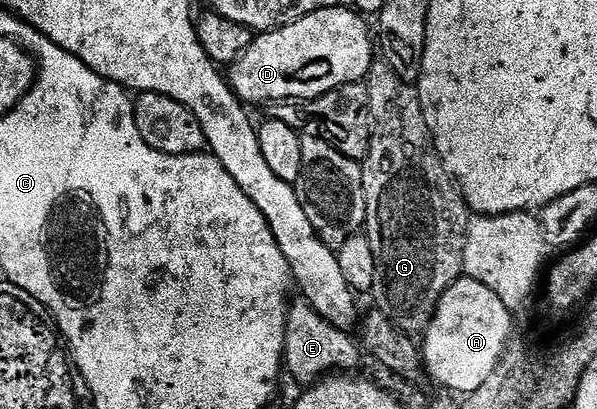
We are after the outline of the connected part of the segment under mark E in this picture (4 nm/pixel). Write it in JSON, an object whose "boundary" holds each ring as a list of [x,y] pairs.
{"boundary":[[[296,301],[290,304],[283,346],[286,374],[291,374],[302,385],[314,385],[332,373],[354,372],[359,355],[360,344],[348,332],[329,325],[329,321],[325,321],[325,317],[318,315],[308,303]]]}

